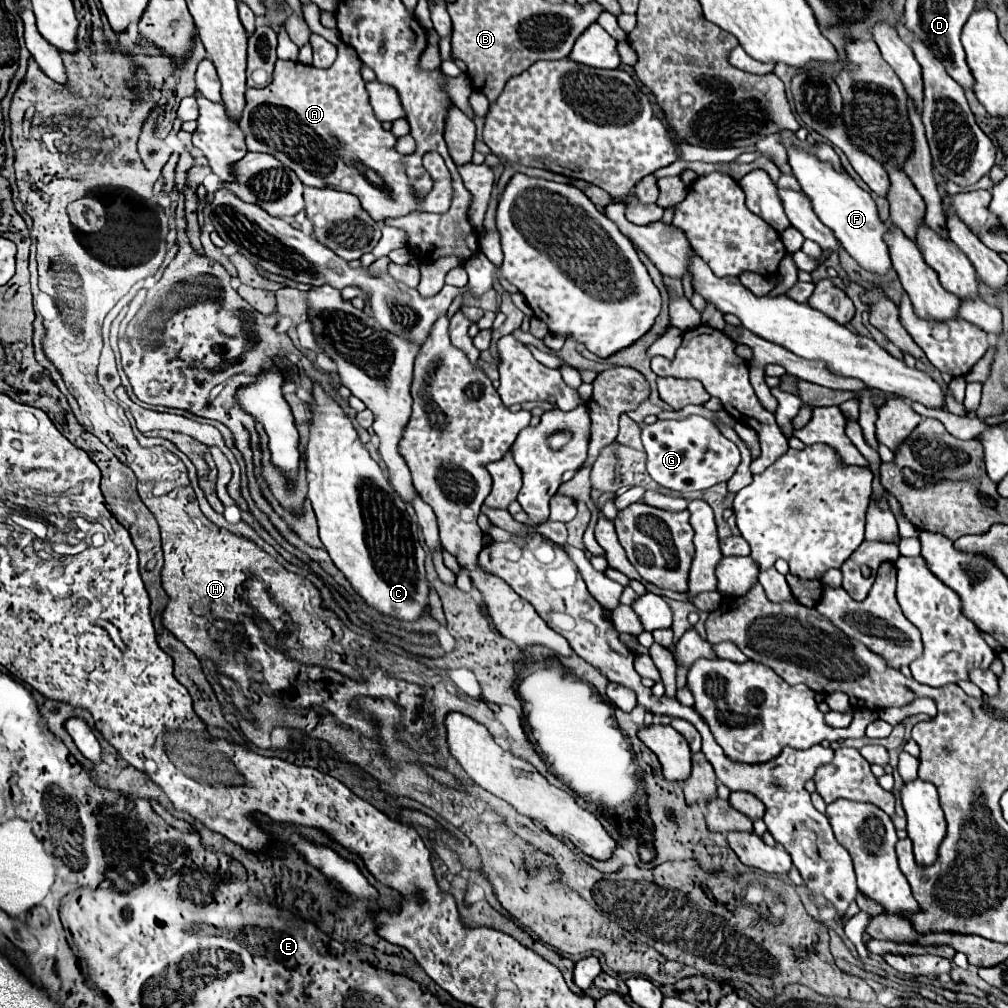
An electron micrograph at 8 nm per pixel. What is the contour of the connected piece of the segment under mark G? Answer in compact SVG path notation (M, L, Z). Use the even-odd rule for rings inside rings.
M697 415L645 425L641 439L647 453L647 473L655 483L671 491L705 491L717 483L725 483L741 463L737 445L723 437L715 423Z

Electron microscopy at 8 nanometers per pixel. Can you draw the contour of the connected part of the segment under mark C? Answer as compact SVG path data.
M313 383L313 415L309 419L309 441L305 445L303 459L309 473L307 497L317 515L321 543L333 559L335 567L349 579L349 583L369 607L403 621L419 619L429 605L429 587L423 567L425 551L419 545L417 527L409 521L405 501L395 493L395 489L383 477L379 465L371 459L369 451L359 441L359 435L343 407L333 397L329 397L319 383Z

